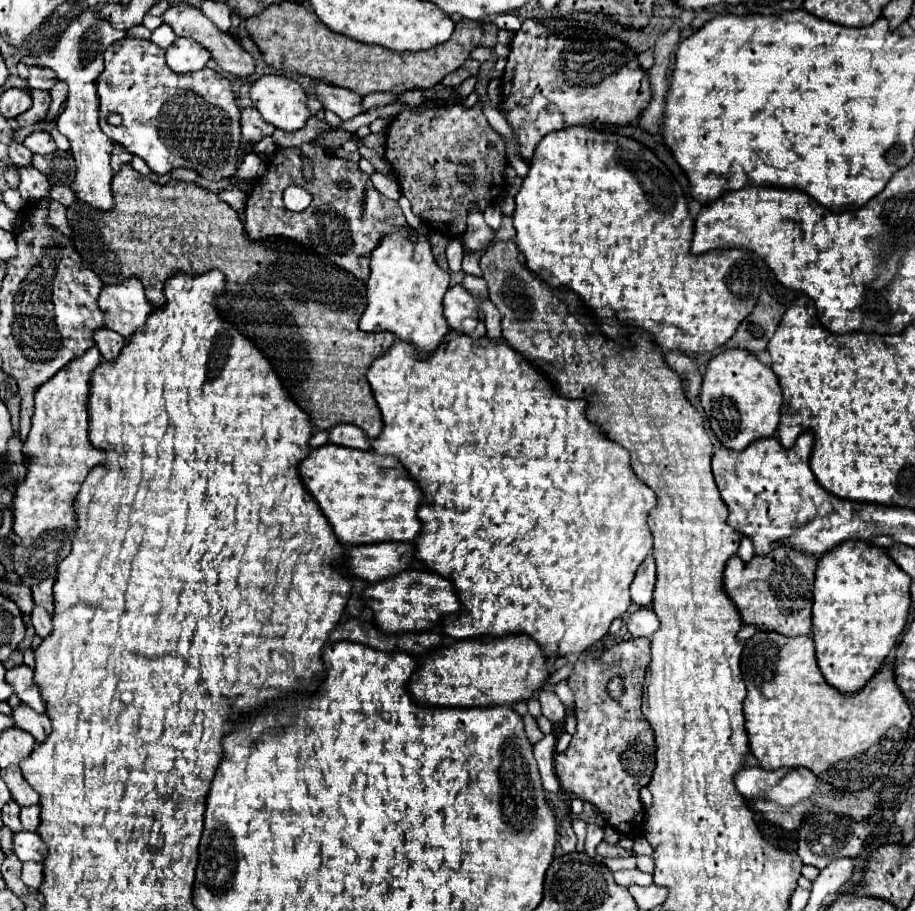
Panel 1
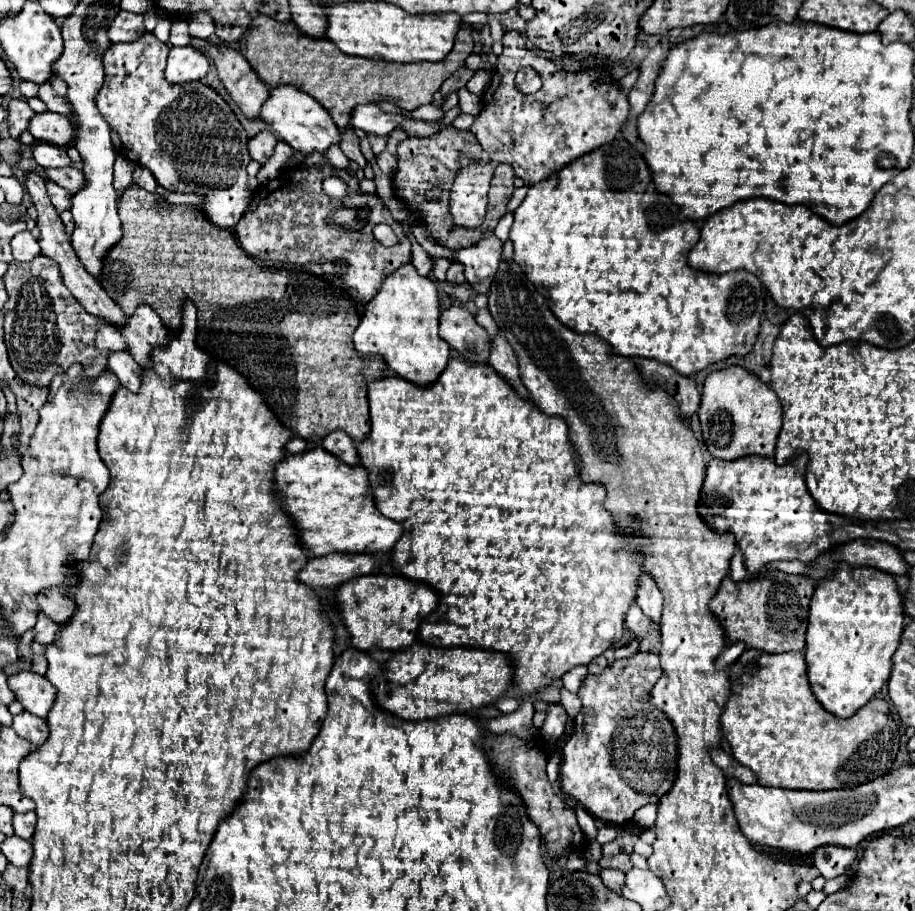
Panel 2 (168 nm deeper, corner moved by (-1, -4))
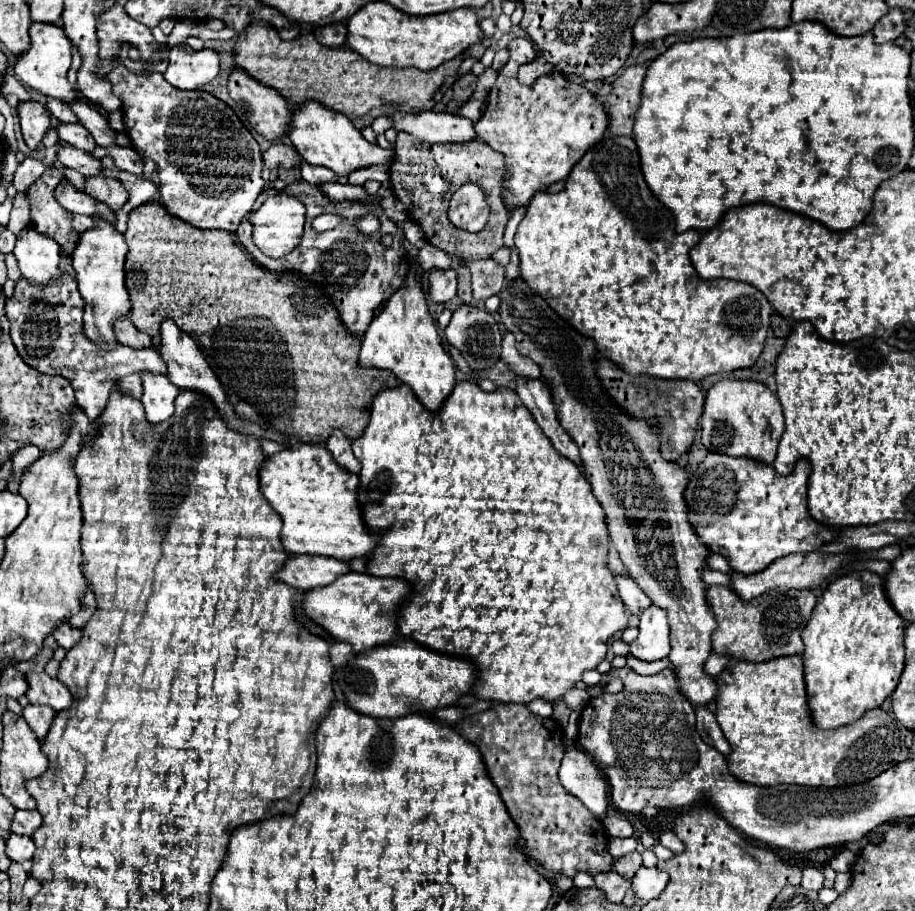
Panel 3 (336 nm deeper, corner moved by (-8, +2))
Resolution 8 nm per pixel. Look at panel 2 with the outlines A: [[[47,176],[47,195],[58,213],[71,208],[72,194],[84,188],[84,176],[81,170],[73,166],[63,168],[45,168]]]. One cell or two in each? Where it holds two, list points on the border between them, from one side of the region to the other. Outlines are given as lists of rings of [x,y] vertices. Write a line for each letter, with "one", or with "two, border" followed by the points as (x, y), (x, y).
A: two, border (47, 181), (50, 180), (57, 183), (71, 194)

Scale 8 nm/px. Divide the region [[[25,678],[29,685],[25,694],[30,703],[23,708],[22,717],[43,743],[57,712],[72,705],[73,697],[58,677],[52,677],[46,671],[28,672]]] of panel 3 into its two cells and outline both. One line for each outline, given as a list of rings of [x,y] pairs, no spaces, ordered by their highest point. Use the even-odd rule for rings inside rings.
[[[28,672],[28,691],[25,693],[31,704],[46,705],[55,712],[66,710],[73,704],[70,689],[58,677],[52,677],[43,672]]]
[[[29,703],[23,708],[22,717],[26,719],[38,740],[43,743],[56,714],[55,710],[51,710],[49,706]]]

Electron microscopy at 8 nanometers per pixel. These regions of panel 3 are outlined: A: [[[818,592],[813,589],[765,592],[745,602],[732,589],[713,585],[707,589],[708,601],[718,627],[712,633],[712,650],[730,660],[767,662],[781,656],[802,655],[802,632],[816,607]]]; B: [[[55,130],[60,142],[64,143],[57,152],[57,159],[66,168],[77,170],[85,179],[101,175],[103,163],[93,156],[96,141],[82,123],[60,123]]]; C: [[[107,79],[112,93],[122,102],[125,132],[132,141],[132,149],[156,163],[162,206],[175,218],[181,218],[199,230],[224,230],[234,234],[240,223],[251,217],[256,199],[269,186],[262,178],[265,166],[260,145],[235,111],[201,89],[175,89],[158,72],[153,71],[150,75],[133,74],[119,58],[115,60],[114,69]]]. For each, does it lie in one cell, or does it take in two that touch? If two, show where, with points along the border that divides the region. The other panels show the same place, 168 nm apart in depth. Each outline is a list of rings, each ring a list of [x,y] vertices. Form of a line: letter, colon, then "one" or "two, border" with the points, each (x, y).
A: one
B: two, border (64, 144), (72, 145), (92, 154)
C: one

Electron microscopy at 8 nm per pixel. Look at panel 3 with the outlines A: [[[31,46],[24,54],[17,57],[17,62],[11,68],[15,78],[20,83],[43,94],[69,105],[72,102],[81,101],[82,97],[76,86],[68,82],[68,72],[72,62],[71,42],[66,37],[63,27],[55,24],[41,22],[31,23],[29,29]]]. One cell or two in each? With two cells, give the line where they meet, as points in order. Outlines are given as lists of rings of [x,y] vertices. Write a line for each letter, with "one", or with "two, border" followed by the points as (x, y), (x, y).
A: one

